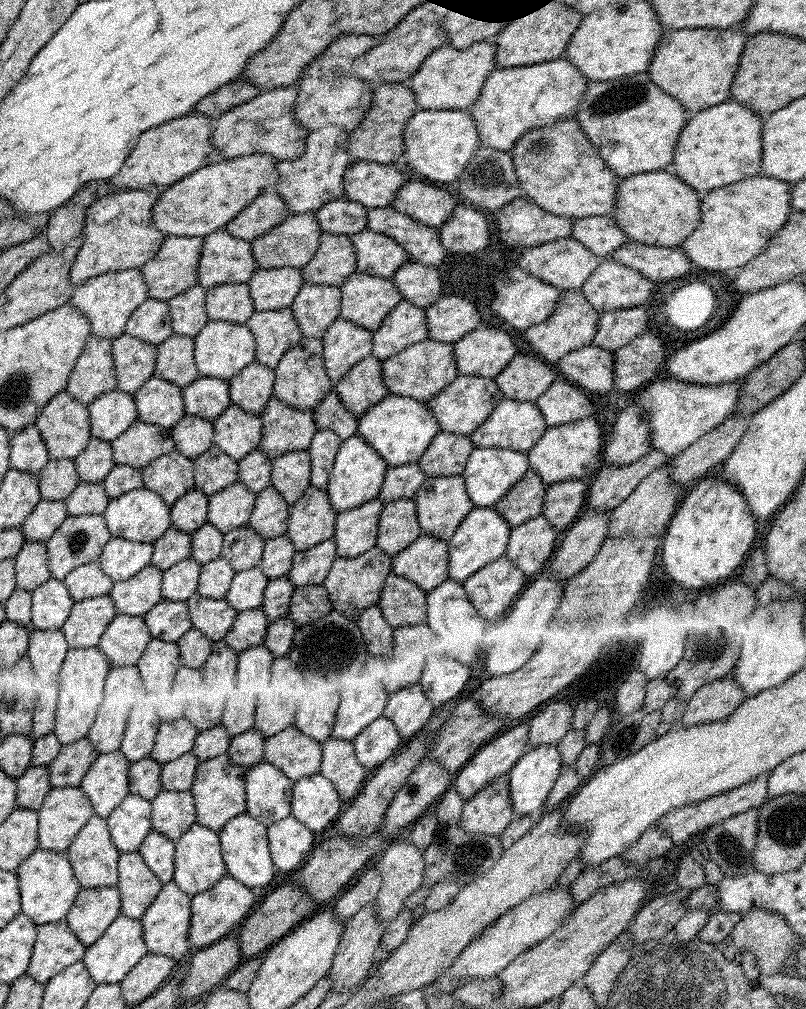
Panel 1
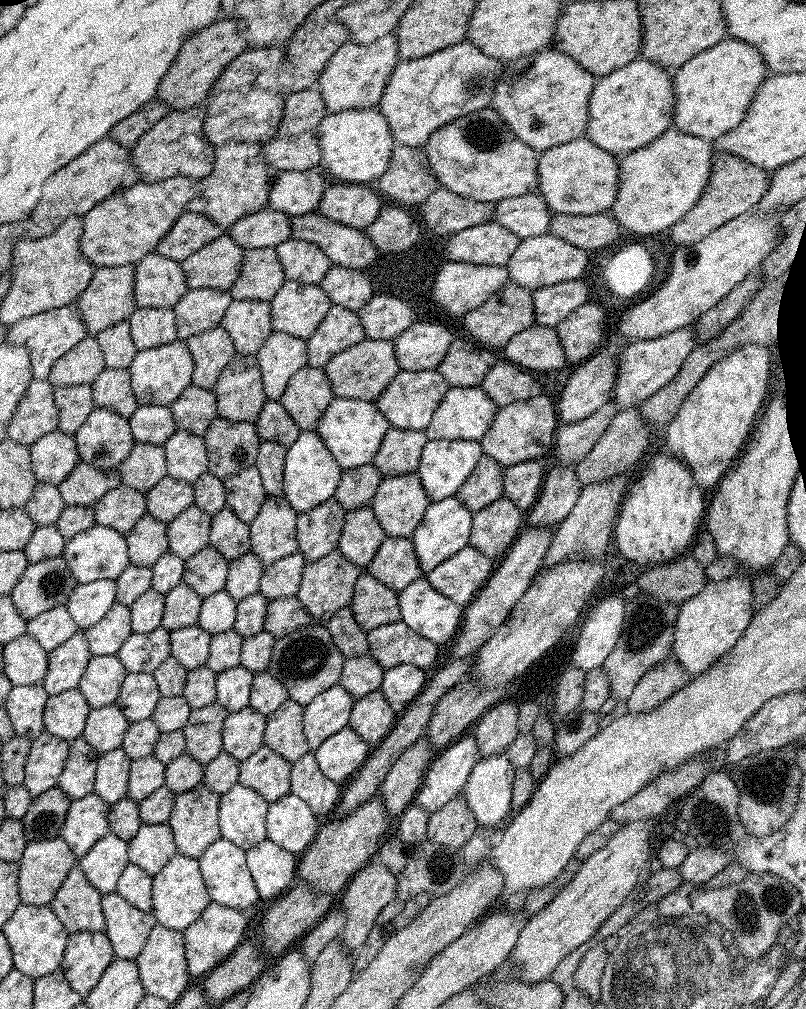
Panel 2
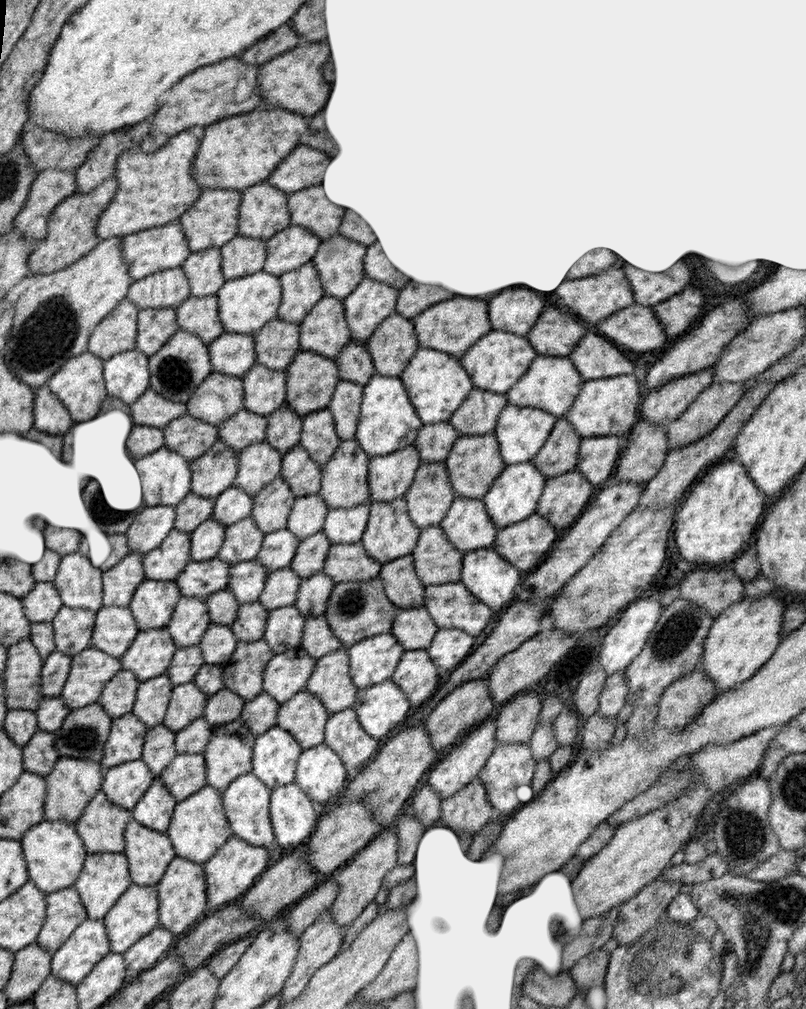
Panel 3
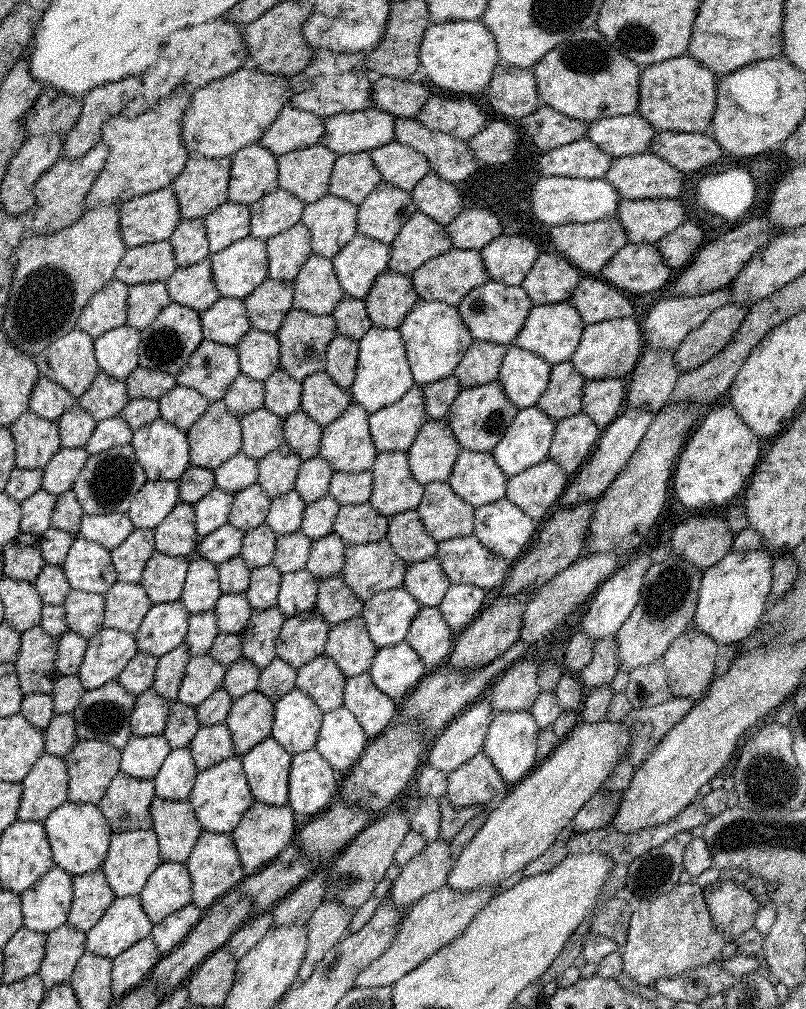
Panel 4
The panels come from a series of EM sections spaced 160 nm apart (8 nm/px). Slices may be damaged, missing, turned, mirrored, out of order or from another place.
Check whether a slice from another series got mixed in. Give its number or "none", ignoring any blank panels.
none

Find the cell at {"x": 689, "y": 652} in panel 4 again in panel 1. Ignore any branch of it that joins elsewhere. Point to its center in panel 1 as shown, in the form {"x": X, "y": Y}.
{"x": 714, "y": 701}

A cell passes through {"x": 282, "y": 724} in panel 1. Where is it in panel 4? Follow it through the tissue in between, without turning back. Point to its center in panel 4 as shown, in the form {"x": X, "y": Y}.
{"x": 304, "y": 636}

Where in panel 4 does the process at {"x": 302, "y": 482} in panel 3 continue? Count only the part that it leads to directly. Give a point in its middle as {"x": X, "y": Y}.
{"x": 302, "y": 434}

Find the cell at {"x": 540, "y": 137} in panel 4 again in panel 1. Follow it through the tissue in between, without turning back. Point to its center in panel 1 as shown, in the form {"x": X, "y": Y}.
{"x": 521, "y": 223}

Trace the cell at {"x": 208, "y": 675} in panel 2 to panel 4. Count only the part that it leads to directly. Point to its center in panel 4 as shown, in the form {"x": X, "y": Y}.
{"x": 263, "y": 593}

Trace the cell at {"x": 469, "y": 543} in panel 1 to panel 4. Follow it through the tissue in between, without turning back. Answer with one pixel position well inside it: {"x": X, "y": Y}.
{"x": 529, "y": 440}

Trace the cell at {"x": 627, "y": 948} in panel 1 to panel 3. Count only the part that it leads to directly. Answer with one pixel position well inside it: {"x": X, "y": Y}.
{"x": 589, "y": 975}

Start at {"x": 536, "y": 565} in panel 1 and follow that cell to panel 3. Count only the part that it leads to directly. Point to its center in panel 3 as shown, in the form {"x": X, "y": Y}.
{"x": 565, "y": 498}

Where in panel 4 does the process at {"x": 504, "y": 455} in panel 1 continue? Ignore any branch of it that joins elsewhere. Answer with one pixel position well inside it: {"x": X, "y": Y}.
{"x": 524, "y": 378}

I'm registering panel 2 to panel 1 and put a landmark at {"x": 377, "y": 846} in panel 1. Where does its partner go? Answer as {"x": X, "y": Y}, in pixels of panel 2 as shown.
{"x": 349, "y": 857}

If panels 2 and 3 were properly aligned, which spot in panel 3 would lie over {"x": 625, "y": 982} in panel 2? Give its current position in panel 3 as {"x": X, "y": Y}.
{"x": 625, "y": 967}

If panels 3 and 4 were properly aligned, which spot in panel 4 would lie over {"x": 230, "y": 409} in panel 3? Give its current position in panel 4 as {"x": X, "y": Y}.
{"x": 215, "y": 381}

